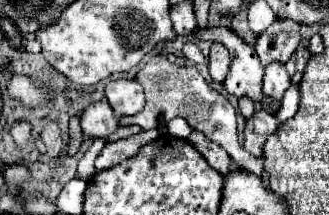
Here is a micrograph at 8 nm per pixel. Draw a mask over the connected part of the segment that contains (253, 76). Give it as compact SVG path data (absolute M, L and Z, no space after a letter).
M212 27L212 29L196 29L196 37L204 41L216 41L222 43L230 51L230 71L224 79L224 87L234 97L248 97L254 103L260 103L264 99L262 93L262 77L264 67L248 43L244 43L232 29L226 27Z

